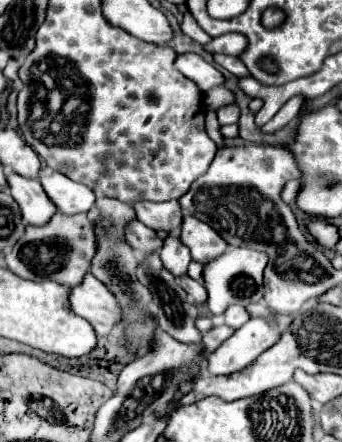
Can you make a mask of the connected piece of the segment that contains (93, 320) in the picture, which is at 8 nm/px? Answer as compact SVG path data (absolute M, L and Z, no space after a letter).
M89 272L81 284L71 288L69 306L77 316L83 316L101 336L109 334L117 324L117 302L113 300L113 294Z

